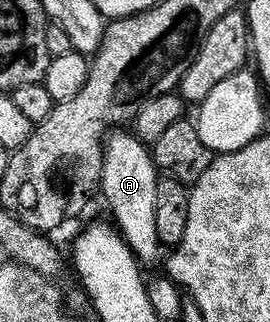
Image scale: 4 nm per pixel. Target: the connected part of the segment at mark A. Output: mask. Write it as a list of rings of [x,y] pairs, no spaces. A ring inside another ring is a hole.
[[[113,129],[106,134],[101,148],[99,195],[105,198],[105,203],[113,214],[112,222],[116,230],[141,265],[153,263],[157,258],[160,260],[163,255],[163,245],[159,241],[159,235],[155,233],[155,193],[158,178],[159,172],[153,163],[150,148],[136,135],[125,129]]]

